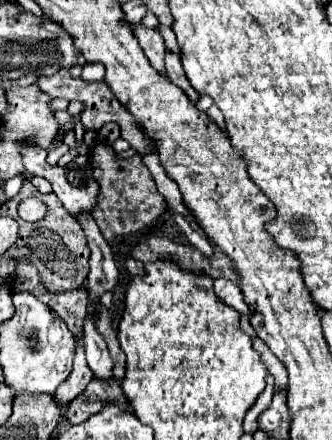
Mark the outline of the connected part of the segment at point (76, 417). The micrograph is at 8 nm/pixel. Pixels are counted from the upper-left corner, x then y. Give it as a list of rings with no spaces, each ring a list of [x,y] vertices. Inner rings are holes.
[[[94,378],[88,384],[88,388],[80,396],[76,396],[76,400],[72,400],[68,404],[66,418],[72,424],[78,424],[78,422],[88,420],[92,414],[100,412],[108,404],[116,404],[116,406],[132,412],[132,406],[128,404],[128,398],[124,396],[120,382],[116,378],[108,378],[108,380]]]

